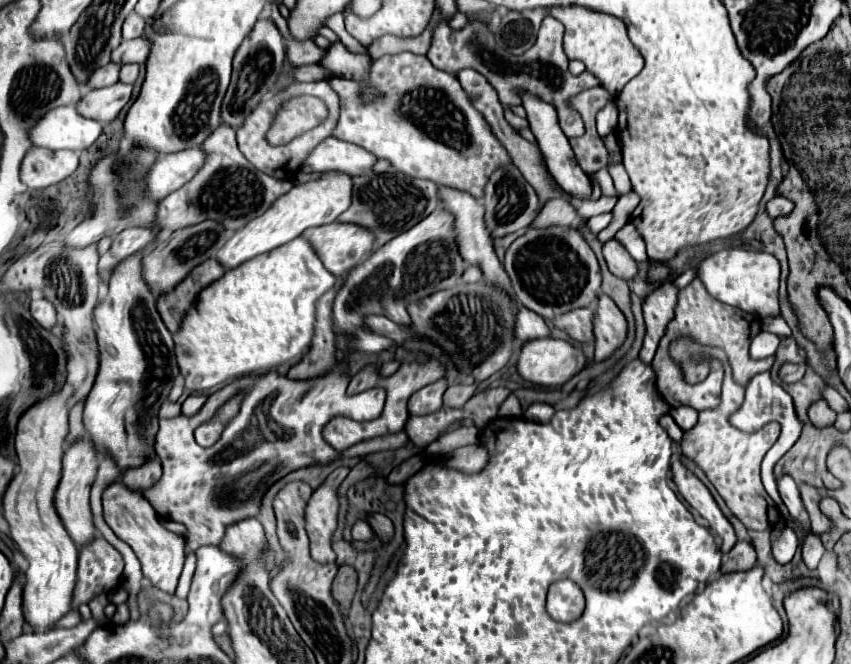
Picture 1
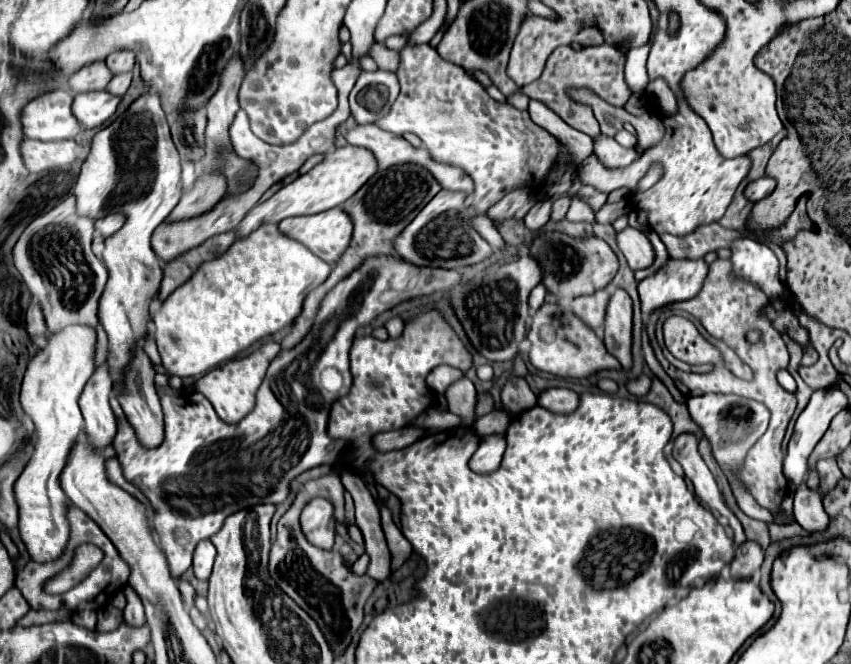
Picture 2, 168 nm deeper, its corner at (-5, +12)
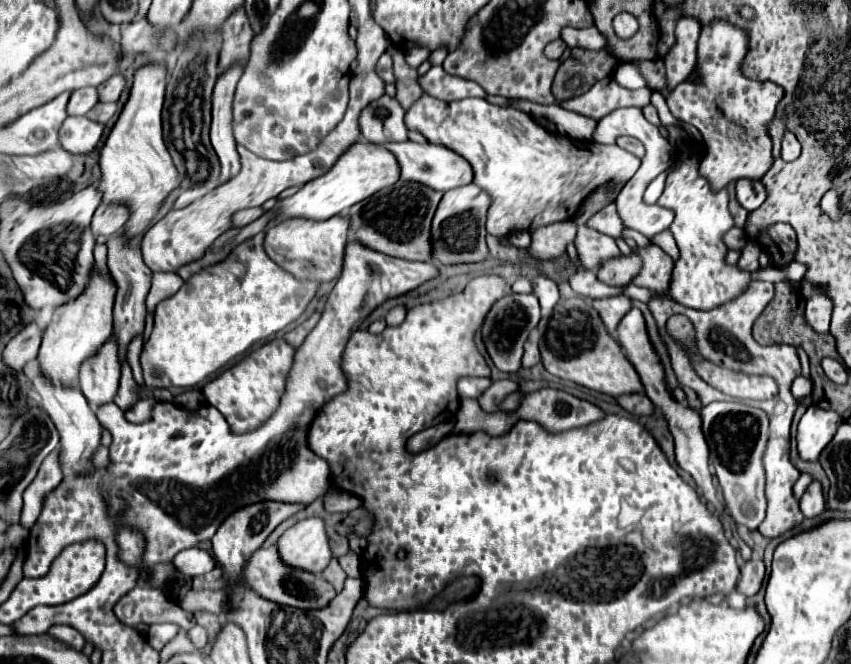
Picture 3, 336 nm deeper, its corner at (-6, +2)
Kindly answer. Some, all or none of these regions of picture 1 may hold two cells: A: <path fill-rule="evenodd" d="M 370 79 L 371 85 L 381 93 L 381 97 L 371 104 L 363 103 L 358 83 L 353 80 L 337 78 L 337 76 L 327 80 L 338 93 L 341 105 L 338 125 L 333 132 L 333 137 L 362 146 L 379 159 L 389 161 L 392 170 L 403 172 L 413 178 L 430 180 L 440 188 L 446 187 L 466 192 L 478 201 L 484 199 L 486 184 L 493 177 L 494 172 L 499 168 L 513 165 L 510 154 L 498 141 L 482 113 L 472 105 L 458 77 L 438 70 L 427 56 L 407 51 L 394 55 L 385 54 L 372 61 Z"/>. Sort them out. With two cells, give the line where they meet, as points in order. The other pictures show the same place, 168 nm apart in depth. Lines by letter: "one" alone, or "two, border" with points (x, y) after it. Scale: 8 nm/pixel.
A: one

